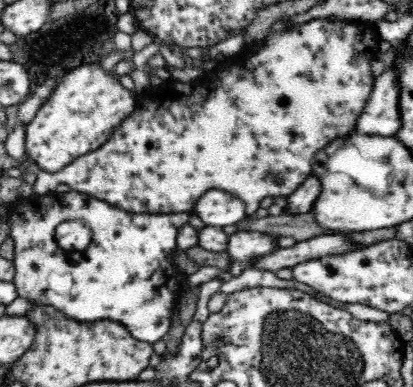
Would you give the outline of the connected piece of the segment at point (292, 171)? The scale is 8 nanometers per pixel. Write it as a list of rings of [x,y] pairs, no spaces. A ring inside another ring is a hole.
[[[335,17],[317,18],[305,23],[299,23],[297,27],[291,27],[287,19],[279,19],[273,23],[270,33],[262,41],[266,46],[252,56],[246,58],[235,54],[233,57],[216,58],[216,66],[209,73],[204,73],[203,78],[197,80],[184,80],[177,75],[172,80],[163,83],[162,86],[149,87],[141,93],[135,93],[135,107],[129,117],[123,119],[123,123],[109,135],[109,139],[95,151],[89,151],[74,159],[61,171],[49,172],[39,170],[36,181],[32,185],[33,193],[40,196],[51,194],[59,183],[69,185],[73,191],[87,193],[95,199],[110,203],[121,210],[131,213],[163,213],[193,212],[197,200],[212,189],[223,190],[237,196],[244,202],[247,217],[254,217],[255,211],[259,209],[259,202],[264,197],[287,197],[291,195],[308,177],[313,174],[313,157],[319,149],[323,149],[338,138],[354,131],[359,115],[364,110],[365,104],[371,95],[374,79],[371,77],[371,61],[376,59],[379,53],[379,32],[371,21],[360,19],[340,19]]]

